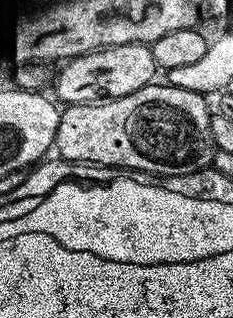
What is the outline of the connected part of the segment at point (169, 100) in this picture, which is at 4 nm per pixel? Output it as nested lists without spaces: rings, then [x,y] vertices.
[[[152,83],[143,86],[141,90],[137,90],[131,95],[110,97],[107,101],[92,101],[91,103],[83,103],[82,105],[64,106],[64,108],[61,109],[59,127],[55,131],[53,149],[55,150],[56,156],[63,161],[78,162],[93,166],[105,166],[113,169],[133,170],[139,173],[156,174],[159,177],[185,176],[188,173],[199,172],[201,169],[212,166],[213,164],[215,142],[213,132],[209,126],[210,120],[211,105],[202,94],[196,93],[195,91],[187,91],[183,87],[171,87],[164,83]]]

